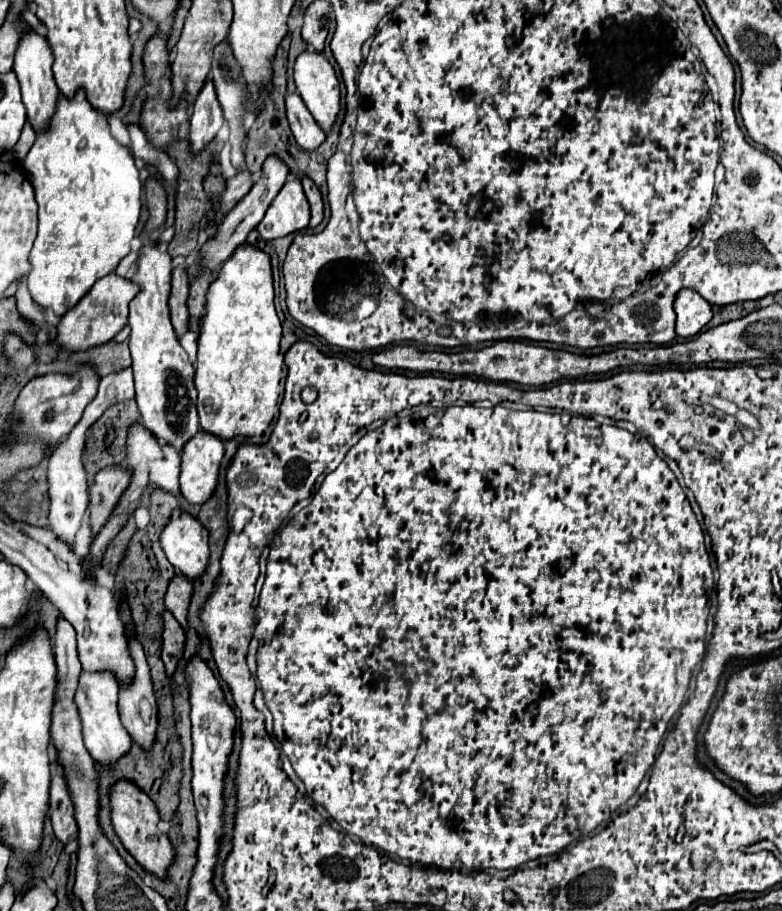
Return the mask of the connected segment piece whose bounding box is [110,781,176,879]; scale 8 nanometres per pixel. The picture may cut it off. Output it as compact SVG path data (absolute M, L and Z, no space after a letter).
M120 781L112 787L110 791L110 805L112 805L112 825L114 831L118 833L122 845L126 847L126 851L140 863L140 867L156 877L168 877L168 867L174 863L174 855L176 849L172 847L170 839L166 833L162 833L158 829L158 809L156 805L150 801L150 797L146 793L140 793L140 789L136 789L132 783L128 781Z

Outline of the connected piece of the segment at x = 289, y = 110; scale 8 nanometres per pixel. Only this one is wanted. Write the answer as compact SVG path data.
M290 93L286 97L286 115L298 147L316 151L324 143L324 131L316 125L316 121L312 121L312 115L308 113L308 109L304 109L304 101L300 101L298 93Z

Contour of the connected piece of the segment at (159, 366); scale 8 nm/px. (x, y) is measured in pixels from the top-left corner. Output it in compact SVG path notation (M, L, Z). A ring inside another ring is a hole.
M154 177L146 179L146 205L150 219L144 227L144 233L140 235L142 241L142 253L138 259L138 273L132 277L136 285L140 285L140 293L130 301L130 355L132 355L132 371L134 371L134 383L136 383L136 403L142 415L142 425L160 441L166 445L172 445L178 453L182 453L184 445L200 431L198 425L198 413L196 413L196 389L194 389L194 369L188 363L188 355L182 349L174 327L170 323L170 311L168 311L168 291L170 291L170 279L172 279L172 259L168 253L158 251L156 241L152 235L156 235L166 219L166 193L162 189L162 183Z

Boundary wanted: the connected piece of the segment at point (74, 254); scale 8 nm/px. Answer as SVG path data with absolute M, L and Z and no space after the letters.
M78 91L74 99L62 97L58 101L50 129L38 133L34 147L26 155L24 169L40 207L38 237L30 253L28 291L34 303L38 303L42 309L52 309L58 317L62 317L92 289L100 277L114 271L118 263L130 253L130 241L136 235L142 207L140 173L132 153L110 135L106 117L86 101L82 91Z

